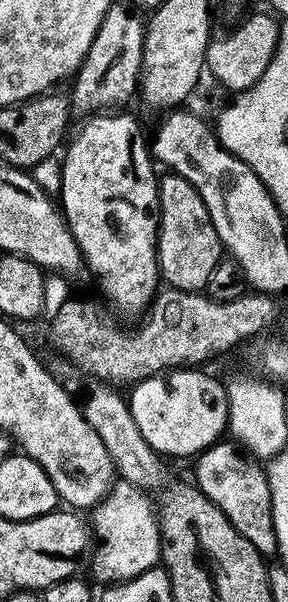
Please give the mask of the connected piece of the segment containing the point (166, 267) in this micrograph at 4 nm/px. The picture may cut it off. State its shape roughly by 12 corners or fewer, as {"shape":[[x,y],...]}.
{"shape":[[159,184],[159,269],[172,291],[206,292],[223,243],[205,201]]}

